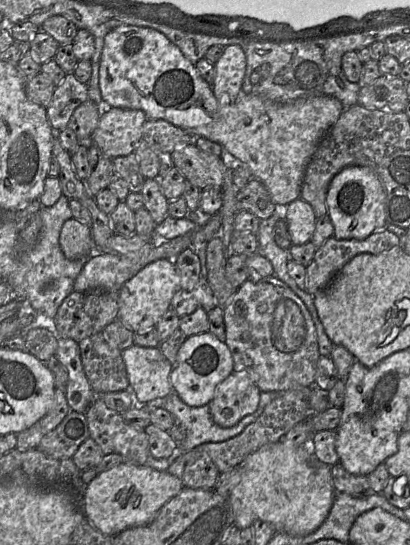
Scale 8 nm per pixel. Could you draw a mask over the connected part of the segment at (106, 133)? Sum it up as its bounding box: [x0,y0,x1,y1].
[90,108,147,159]

